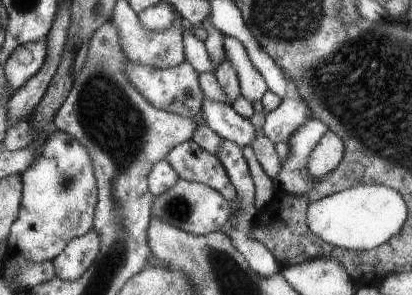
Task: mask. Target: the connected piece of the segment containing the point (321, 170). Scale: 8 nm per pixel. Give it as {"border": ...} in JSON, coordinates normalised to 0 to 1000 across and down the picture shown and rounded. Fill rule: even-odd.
{"border":[[[789,444],[740,539],[740,563],[757,610],[774,614],[784,593],[803,586],[828,546],[835,505],[833,478],[808,444]]]}

